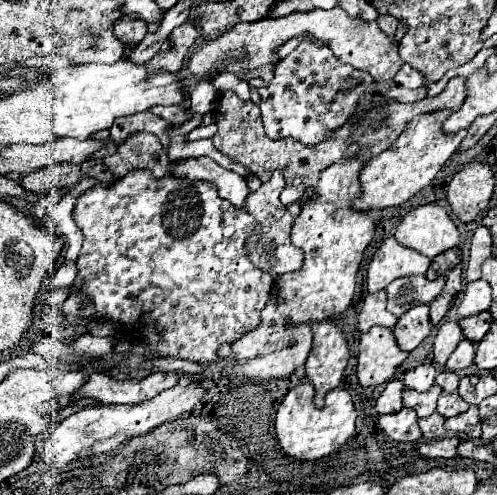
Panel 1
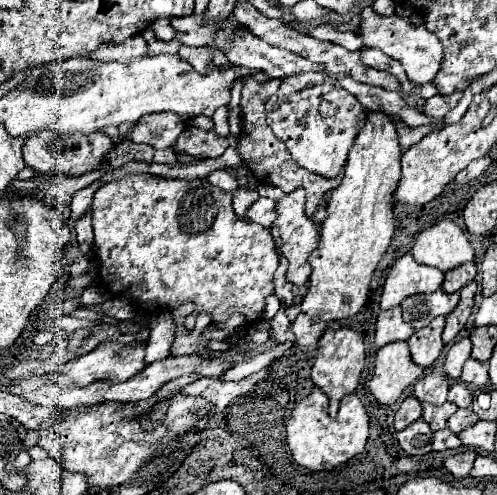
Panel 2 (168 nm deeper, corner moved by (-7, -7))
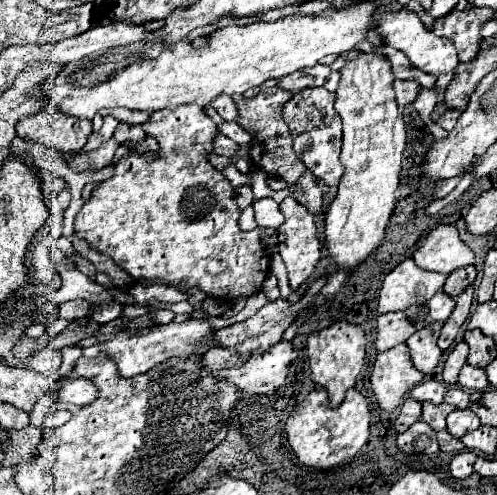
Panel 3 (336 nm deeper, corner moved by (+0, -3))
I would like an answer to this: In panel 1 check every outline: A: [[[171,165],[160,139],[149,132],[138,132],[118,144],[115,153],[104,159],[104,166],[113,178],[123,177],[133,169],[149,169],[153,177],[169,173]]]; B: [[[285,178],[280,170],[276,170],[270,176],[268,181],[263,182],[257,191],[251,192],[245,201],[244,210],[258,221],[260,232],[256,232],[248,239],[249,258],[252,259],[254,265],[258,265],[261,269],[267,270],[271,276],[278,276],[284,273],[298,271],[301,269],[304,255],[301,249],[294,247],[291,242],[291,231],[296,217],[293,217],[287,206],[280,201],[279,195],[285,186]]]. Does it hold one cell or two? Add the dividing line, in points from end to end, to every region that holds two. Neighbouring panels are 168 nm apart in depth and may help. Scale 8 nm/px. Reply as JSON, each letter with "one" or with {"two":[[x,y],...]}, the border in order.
{"A":"one","B":"one"}

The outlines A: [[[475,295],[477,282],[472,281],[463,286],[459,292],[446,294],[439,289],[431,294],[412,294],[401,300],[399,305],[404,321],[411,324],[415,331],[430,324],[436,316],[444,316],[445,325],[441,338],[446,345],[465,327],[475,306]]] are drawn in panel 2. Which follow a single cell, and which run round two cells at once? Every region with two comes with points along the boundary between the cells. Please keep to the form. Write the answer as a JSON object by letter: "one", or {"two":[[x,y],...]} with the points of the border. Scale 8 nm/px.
{"A":{"two":[[459,292],[457,303],[444,316]]}}

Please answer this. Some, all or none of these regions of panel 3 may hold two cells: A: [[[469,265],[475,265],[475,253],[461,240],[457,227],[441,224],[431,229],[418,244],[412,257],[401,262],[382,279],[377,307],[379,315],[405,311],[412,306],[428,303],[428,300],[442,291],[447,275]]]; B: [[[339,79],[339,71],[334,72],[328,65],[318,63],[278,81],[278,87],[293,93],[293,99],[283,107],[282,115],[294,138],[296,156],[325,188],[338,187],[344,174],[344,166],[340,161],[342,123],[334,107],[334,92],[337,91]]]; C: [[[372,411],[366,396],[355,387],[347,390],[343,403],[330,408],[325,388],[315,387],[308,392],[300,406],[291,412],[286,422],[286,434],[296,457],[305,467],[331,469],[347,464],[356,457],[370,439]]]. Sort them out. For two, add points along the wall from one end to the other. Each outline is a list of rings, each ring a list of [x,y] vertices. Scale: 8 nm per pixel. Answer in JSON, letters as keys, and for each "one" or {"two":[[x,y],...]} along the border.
{"A":{"two":[[412,257],[422,269],[437,271],[446,275]]},"B":{"two":[[333,93],[325,87],[317,86],[307,87],[293,94]]},"C":"one"}

